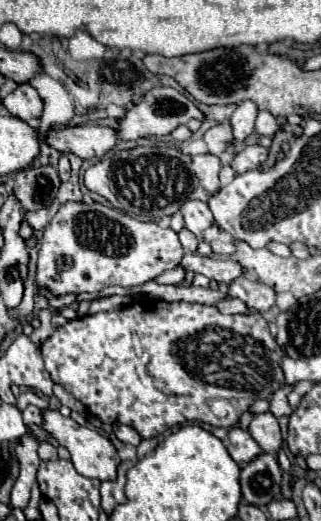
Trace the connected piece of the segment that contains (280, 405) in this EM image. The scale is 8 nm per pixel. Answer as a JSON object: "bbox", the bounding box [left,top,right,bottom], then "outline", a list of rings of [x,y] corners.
{"bbox":[270,385,292,417],"outline":[[[284,385],[270,397],[270,413],[274,417],[282,417],[282,415],[290,415],[292,413],[292,407],[288,405],[288,399],[286,399],[290,391],[292,391],[292,387]]]}

